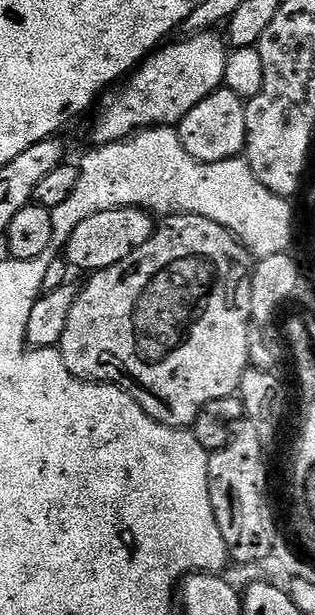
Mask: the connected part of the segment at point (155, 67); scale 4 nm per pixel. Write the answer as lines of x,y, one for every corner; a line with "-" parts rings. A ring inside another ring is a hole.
209,30
200,35
187,35
180,43
168,42
148,55
122,84
123,92
112,90
102,100
103,108
91,127
90,142
95,145
116,143
153,127
178,125
193,105
220,90
229,47
215,34
214,30

